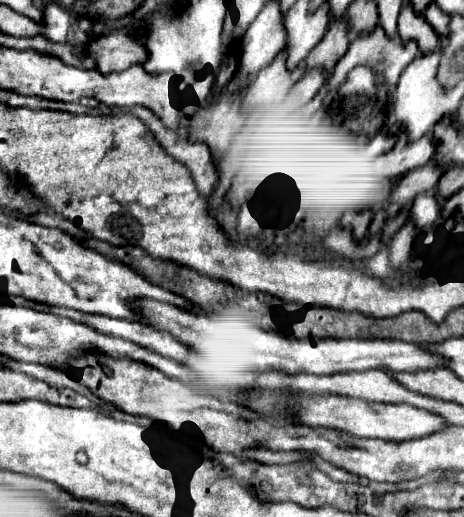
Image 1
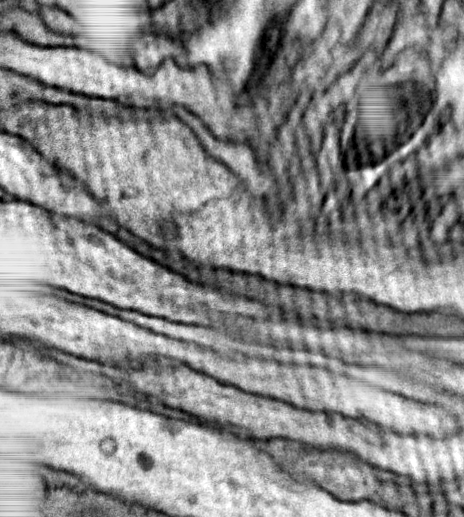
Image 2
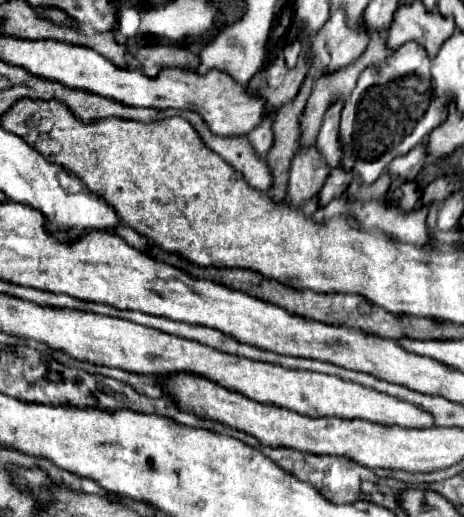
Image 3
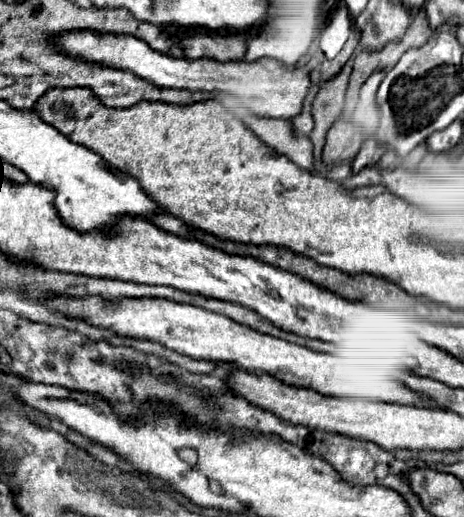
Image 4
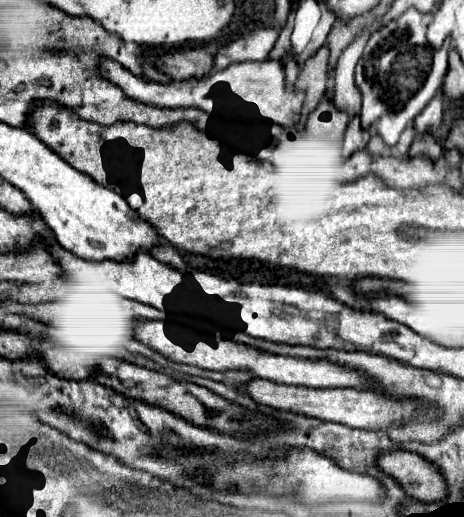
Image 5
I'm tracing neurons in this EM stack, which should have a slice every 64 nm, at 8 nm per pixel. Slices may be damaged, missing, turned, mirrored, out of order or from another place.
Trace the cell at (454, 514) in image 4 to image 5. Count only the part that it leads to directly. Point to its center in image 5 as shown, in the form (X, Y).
(418, 479)

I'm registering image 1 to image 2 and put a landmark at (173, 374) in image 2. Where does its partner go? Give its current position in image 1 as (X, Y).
(146, 381)

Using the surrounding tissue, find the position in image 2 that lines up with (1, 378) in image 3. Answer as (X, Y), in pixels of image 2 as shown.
(0, 374)

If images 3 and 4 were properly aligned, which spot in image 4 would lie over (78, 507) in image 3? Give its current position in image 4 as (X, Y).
(91, 482)

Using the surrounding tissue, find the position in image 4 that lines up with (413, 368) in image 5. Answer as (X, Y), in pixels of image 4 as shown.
(421, 383)

